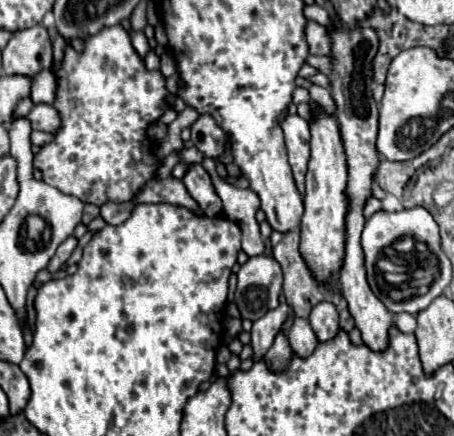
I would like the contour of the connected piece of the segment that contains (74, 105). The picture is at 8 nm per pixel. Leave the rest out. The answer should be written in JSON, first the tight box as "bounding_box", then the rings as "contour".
{"bounding_box":[33,25,169,207],"contour":[[[121,25],[103,27],[97,35],[85,39],[85,49],[77,53],[73,47],[65,47],[61,63],[53,63],[53,75],[57,79],[57,91],[53,107],[61,117],[61,127],[53,135],[51,143],[45,143],[33,159],[33,167],[41,171],[43,181],[53,185],[65,195],[73,195],[83,203],[97,207],[105,201],[127,203],[133,201],[147,181],[157,177],[161,159],[155,155],[155,143],[149,139],[149,125],[157,123],[169,109],[169,91],[161,71],[149,71],[145,61],[133,49],[127,31]]]}

